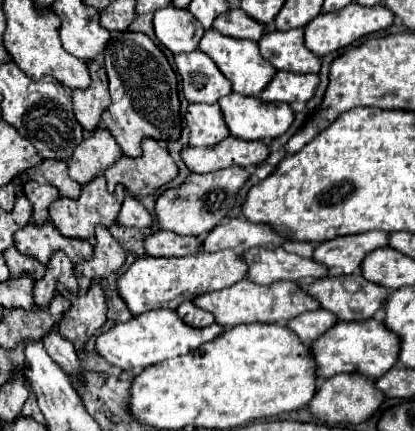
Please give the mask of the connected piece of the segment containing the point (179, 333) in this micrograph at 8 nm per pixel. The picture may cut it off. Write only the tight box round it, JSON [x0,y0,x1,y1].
[95,310,223,372]

